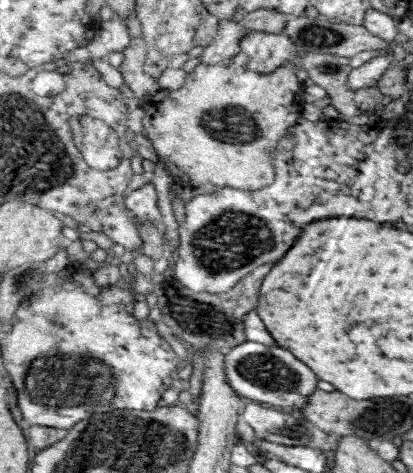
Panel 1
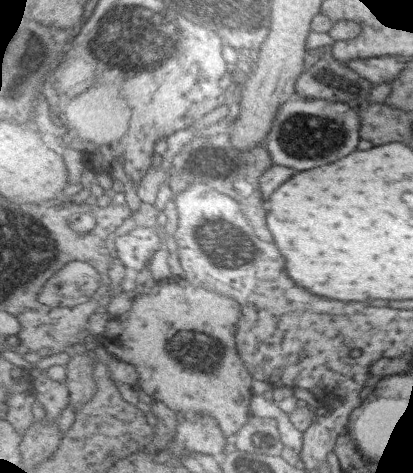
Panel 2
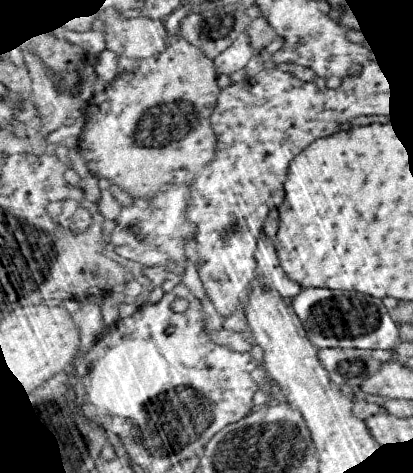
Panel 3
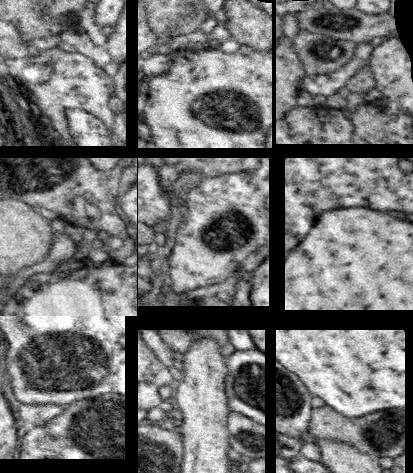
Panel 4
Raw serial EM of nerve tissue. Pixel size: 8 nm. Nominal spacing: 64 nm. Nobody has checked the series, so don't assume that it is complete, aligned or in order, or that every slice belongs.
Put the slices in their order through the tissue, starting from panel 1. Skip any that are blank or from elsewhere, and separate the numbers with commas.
1, 2, 4, 3

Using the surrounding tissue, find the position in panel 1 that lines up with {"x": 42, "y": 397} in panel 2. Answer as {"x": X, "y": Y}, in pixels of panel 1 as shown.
{"x": 107, "y": 24}

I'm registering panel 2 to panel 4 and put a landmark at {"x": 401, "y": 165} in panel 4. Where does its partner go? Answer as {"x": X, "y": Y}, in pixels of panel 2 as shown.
{"x": 350, "y": 351}

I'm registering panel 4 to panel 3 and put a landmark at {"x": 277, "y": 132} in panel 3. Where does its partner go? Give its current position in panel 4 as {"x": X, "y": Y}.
{"x": 332, "y": 180}

